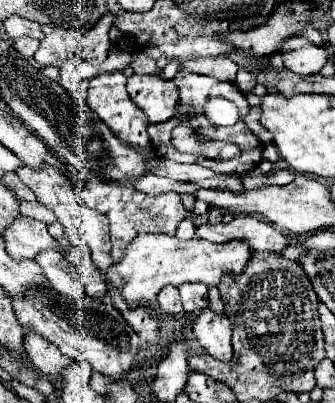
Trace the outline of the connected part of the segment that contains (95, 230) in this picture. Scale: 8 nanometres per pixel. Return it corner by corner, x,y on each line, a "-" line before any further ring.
28,165
16,169
16,175
36,193
36,199
46,205
48,209
54,211
54,215
58,217
58,221
64,225
64,231
70,239
70,243
74,245
88,245
90,251
92,251
92,259
96,263
96,267
104,273
114,261
110,259
110,235
108,235
108,219
98,213
98,211
92,211
80,197
80,191
70,183
70,179
64,175
64,171
60,167
54,167
54,165
40,165
40,169
32,169

